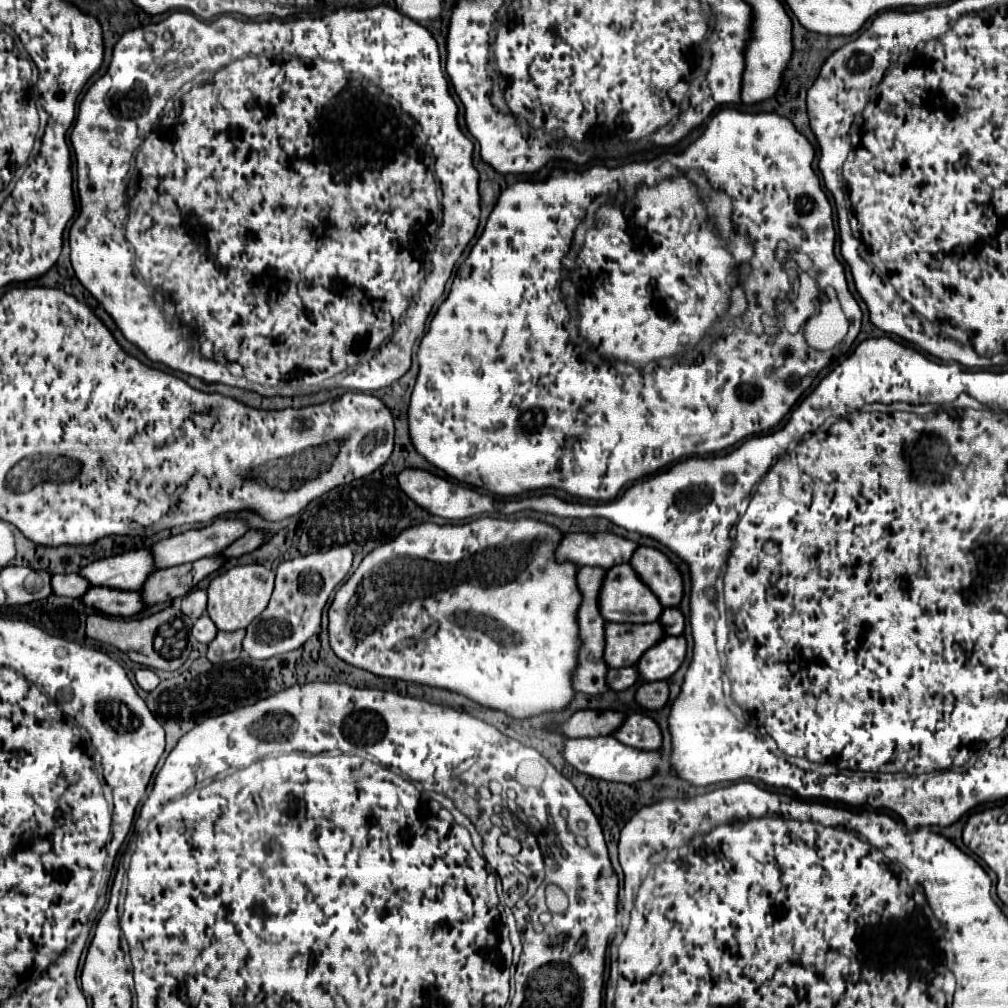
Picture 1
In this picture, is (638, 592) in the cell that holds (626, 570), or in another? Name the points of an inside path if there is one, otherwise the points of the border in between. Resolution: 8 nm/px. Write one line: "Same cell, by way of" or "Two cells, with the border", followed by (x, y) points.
Same cell, by way of (631, 581)

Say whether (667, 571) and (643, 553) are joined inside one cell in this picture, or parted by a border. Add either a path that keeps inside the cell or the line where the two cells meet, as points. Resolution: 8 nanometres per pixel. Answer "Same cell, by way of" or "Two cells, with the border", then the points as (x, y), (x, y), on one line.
Same cell, by way of (662, 562)

